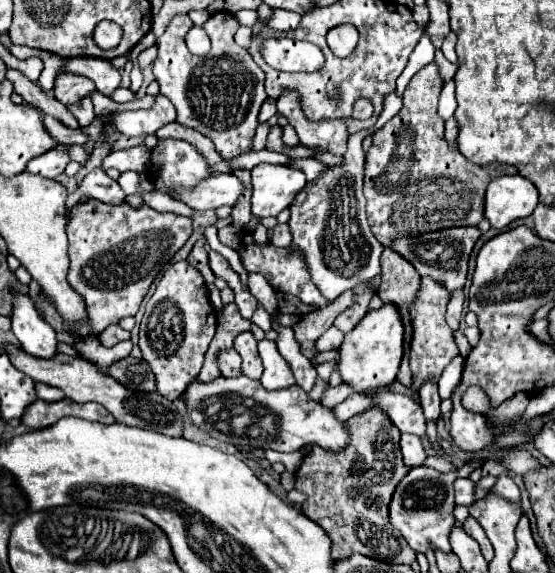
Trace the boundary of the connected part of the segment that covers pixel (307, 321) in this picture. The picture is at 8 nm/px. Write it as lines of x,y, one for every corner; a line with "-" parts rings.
345,290
345,292
343,292
339,298
335,298
329,306
299,316
299,322
293,326
293,332
295,332
297,342
301,344
303,354
305,354
309,360
317,354
317,350
313,348
315,340
333,324
333,320
337,318
337,314
341,314
345,308
353,306
355,300
357,300
355,292
353,292
353,290

